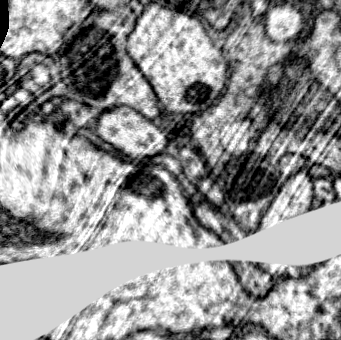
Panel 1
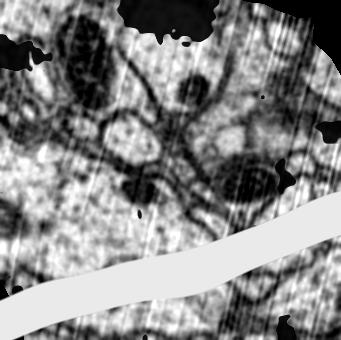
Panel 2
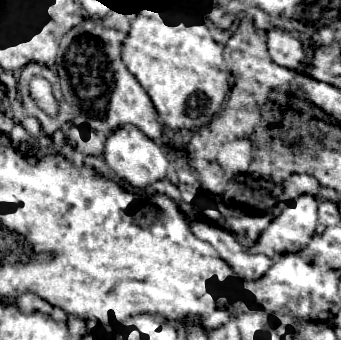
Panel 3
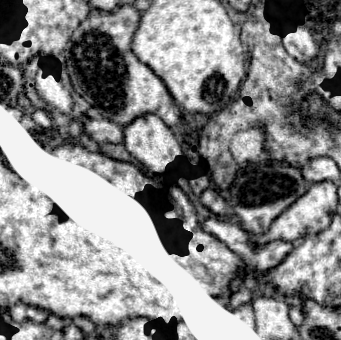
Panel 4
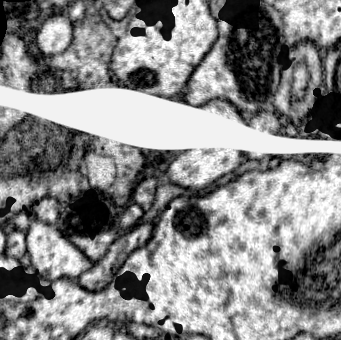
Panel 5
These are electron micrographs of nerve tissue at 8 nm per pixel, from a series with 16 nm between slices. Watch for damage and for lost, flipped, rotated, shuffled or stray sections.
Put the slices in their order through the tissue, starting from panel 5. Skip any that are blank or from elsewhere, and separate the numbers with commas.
5, 1, 3, 2, 4

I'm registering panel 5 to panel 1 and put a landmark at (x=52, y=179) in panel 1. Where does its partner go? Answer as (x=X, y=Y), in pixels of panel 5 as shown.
(x=287, y=204)

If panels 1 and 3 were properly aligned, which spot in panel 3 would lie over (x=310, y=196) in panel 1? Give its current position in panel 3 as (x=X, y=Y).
(x=314, y=220)

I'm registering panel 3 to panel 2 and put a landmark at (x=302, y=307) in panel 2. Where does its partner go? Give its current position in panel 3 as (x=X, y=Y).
(x=298, y=292)

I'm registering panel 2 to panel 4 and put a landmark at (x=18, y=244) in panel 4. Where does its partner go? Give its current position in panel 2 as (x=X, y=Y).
(x=23, y=205)

